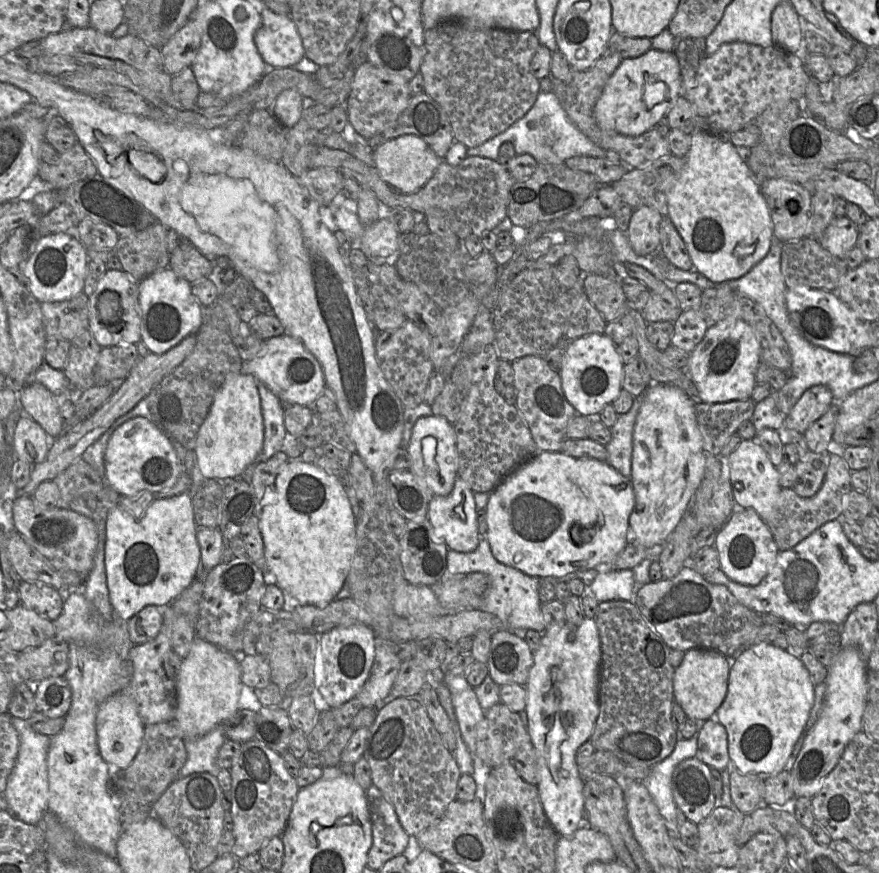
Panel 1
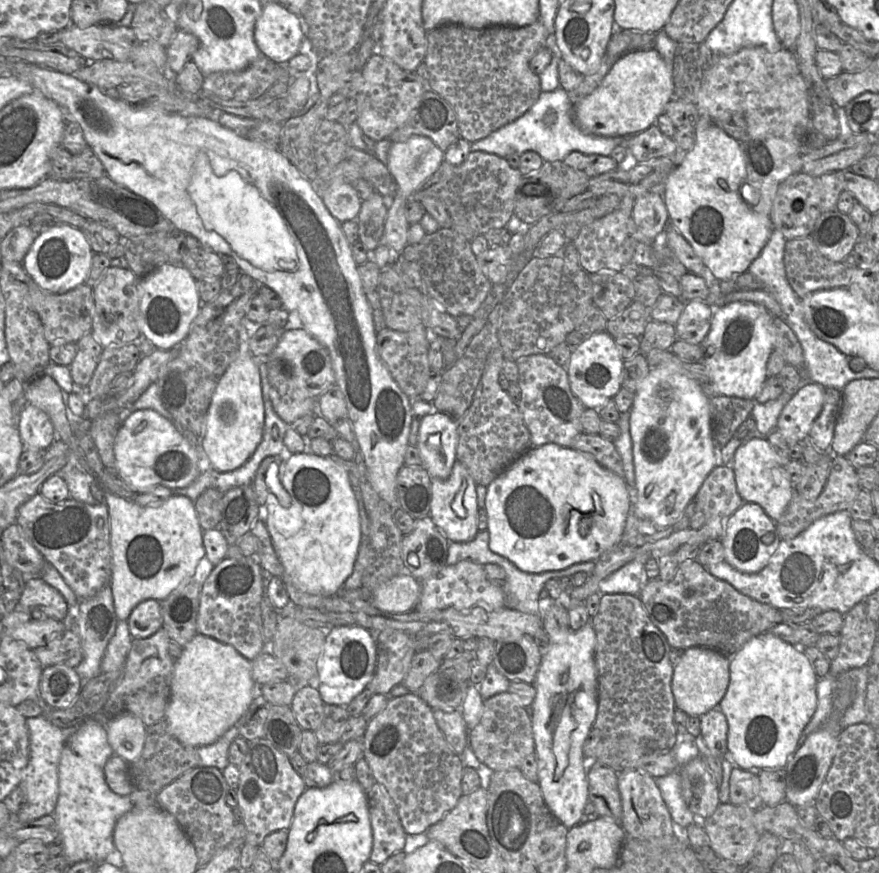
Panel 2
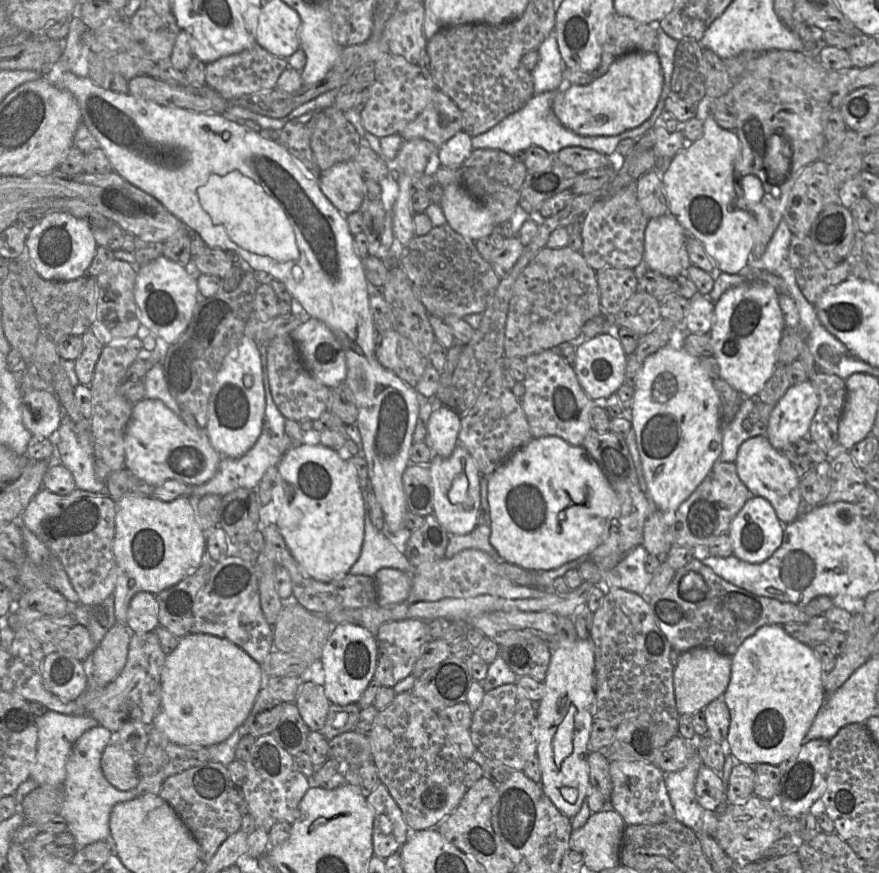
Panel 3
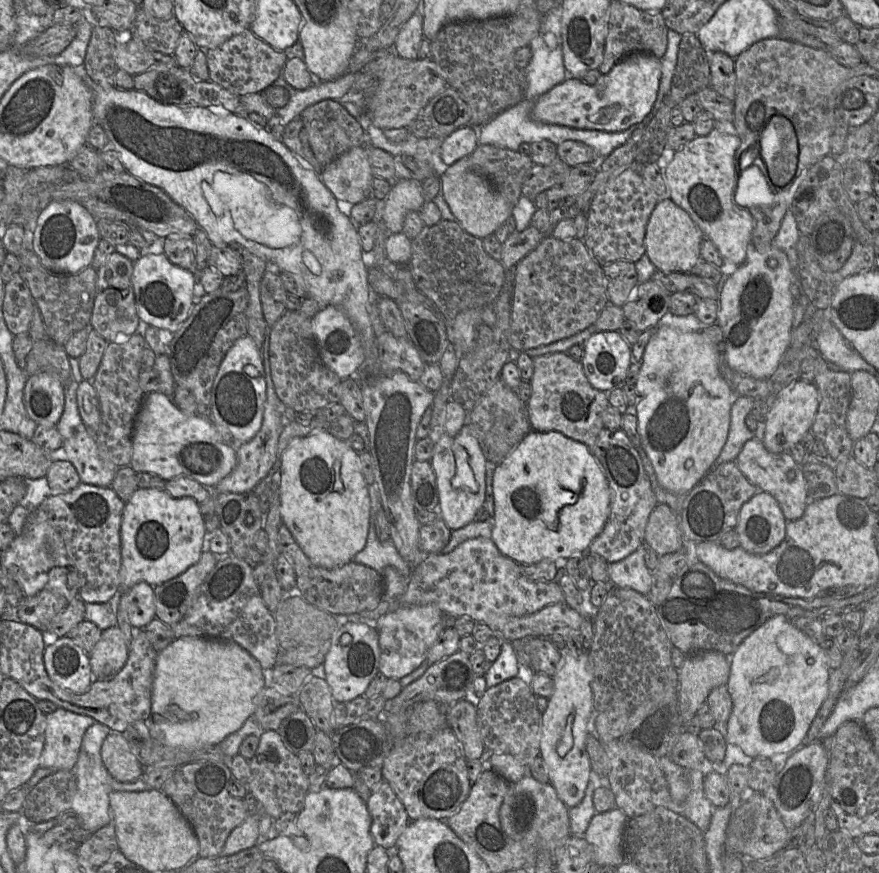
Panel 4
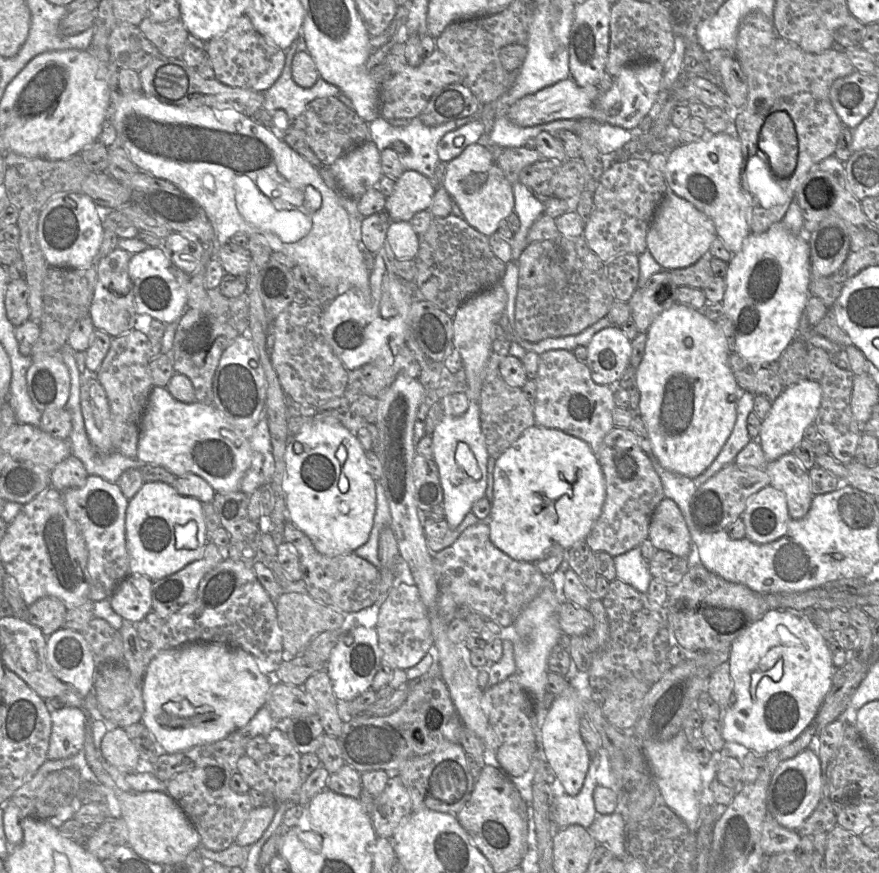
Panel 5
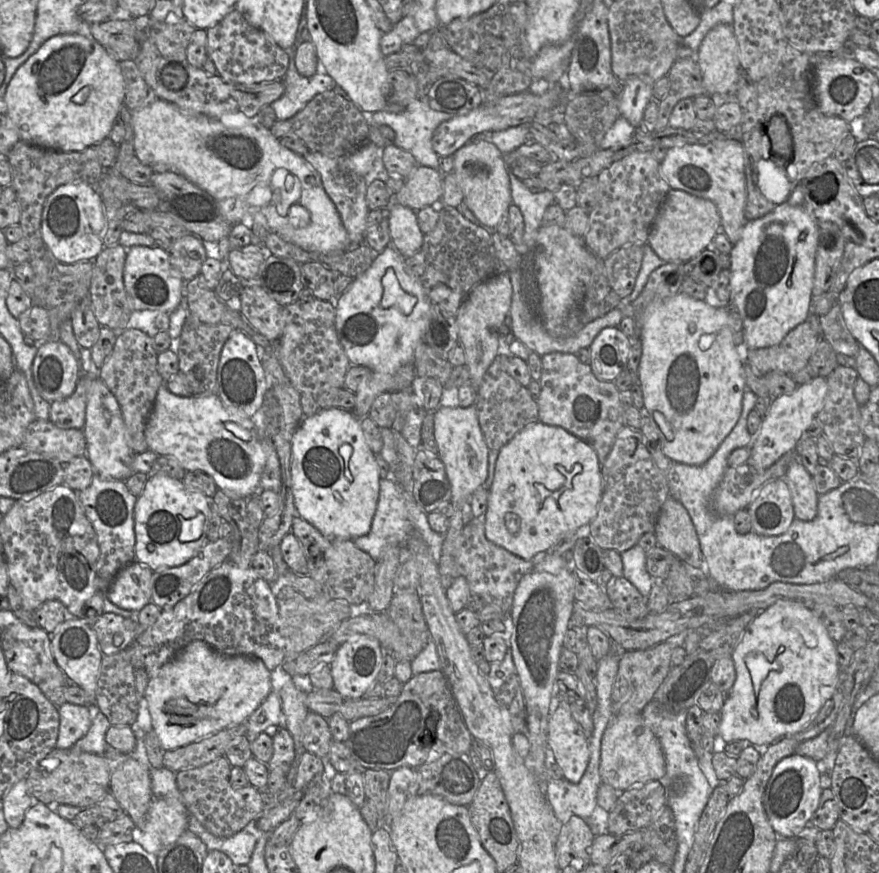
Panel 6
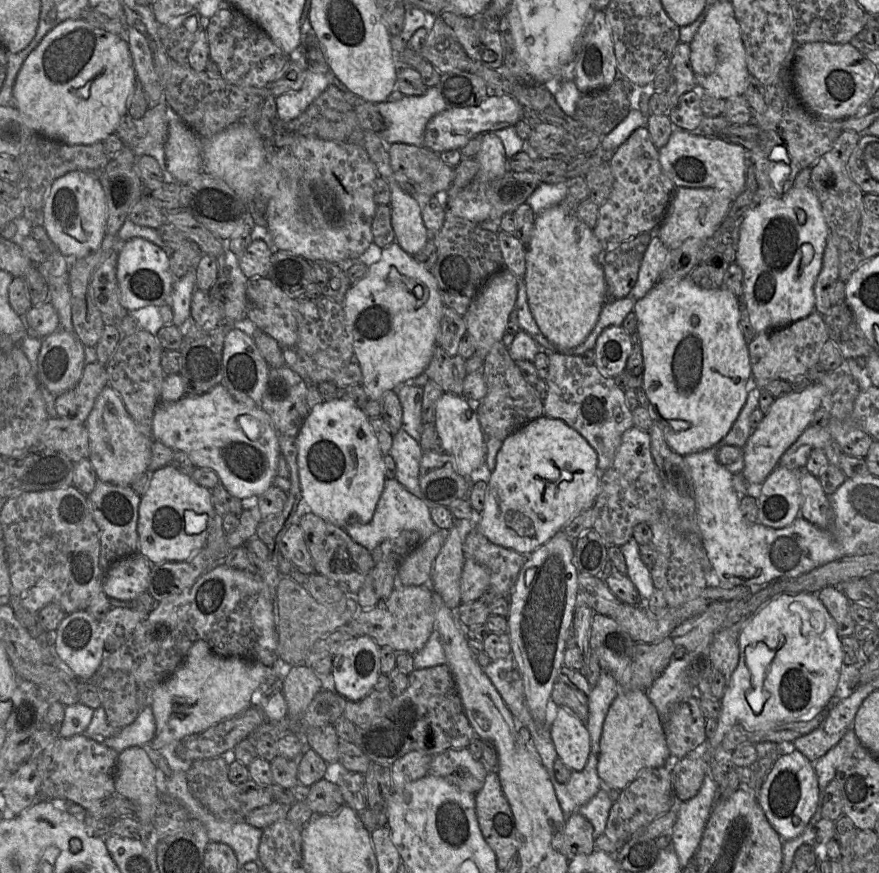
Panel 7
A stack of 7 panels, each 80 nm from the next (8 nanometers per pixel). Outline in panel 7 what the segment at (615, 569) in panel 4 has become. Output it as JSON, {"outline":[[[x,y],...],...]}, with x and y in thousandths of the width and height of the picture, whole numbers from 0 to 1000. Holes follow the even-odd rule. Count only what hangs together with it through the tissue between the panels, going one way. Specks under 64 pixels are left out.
{"outline":[[[719,616],[705,628],[713,647],[712,659],[725,674],[732,688],[735,690],[742,683],[745,672],[739,652],[729,641],[727,623]]]}

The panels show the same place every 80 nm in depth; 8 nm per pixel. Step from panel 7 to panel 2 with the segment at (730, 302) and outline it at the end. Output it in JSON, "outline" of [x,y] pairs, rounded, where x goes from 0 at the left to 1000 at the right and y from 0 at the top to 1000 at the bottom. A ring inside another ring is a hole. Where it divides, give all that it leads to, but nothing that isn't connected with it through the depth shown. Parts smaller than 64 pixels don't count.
{"outline":[[[743,422],[726,441],[717,473],[725,560],[721,586],[730,596],[739,596],[750,604],[760,604],[775,592],[802,548],[815,534],[815,511],[808,494],[808,455],[791,434],[763,423]]]}

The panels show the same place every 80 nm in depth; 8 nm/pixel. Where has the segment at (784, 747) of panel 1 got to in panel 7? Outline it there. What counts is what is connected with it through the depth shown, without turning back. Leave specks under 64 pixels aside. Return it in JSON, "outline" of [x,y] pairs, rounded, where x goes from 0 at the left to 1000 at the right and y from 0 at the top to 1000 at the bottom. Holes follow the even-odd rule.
{"outline":[[[891,679],[884,685],[876,687],[846,716],[840,727],[840,740],[841,757],[830,778],[827,780],[827,787],[820,802],[820,816],[817,821],[817,832],[815,840],[807,849],[802,848],[791,859],[775,868],[765,882],[765,897],[770,918],[782,918],[794,908],[801,889],[804,887],[804,877],[808,876],[808,872],[811,869],[811,864],[815,857],[820,855],[824,843],[836,829],[844,830],[851,837],[865,837],[875,836],[876,834],[879,834],[882,830],[890,827],[901,827],[907,824],[918,824],[922,819],[929,816],[932,812],[942,809],[945,801],[950,796],[956,777],[957,765],[959,762],[957,731],[952,726],[950,711],[944,706],[941,698],[927,679]]]}

